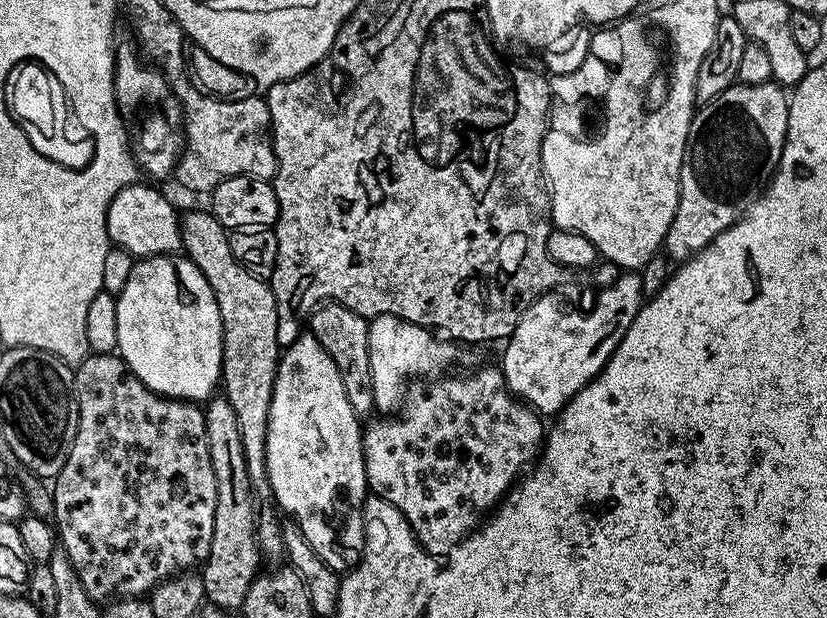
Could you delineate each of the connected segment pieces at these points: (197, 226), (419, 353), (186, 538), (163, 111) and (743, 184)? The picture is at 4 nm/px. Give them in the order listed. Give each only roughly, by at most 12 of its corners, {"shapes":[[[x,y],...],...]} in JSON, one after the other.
{"shapes":[[[211,211],[180,243],[210,282],[224,331],[222,394],[257,501],[282,346],[267,279],[230,250]],[[397,316],[366,331],[377,413],[443,373],[451,343]],[[75,365],[51,489],[92,600],[203,565],[204,409]],[[116,53],[116,109],[139,171],[169,179],[184,110],[159,67]],[[736,82],[695,109],[669,261],[701,252],[782,158],[789,93]]]}

